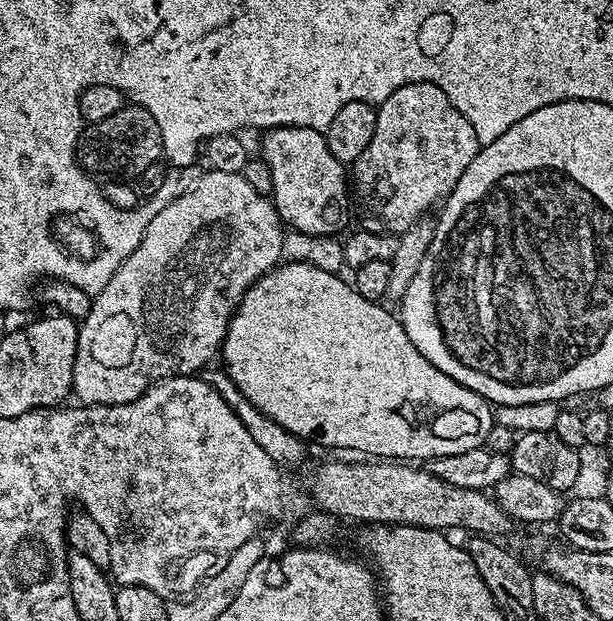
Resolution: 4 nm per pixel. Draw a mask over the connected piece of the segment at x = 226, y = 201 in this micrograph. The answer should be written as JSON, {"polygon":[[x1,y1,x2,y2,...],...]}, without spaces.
{"polygon":[[207,169,206,174,202,174,189,187,183,189,176,200,172,200,161,210,157,216,152,216,152,224,144,232,136,252,120,264,120,268,108,280,108,284,93,299,90,311,86,314,86,319,81,319,78,327,78,343,76,344,76,364,72,368,72,384,74,385,72,394,75,399,83,406,115,406,116,404,128,404,136,400,145,392,149,386,155,386,163,378,181,378,183,376,194,376,203,368,209,367,215,361,216,355,222,349,222,341,226,338,226,329,240,300,264,276,275,266,279,265,282,258,282,236,284,233,284,223,278,217,276,208,270,198,260,196,248,180,244,180,242,174,233,174,232,172,216,172]]}

